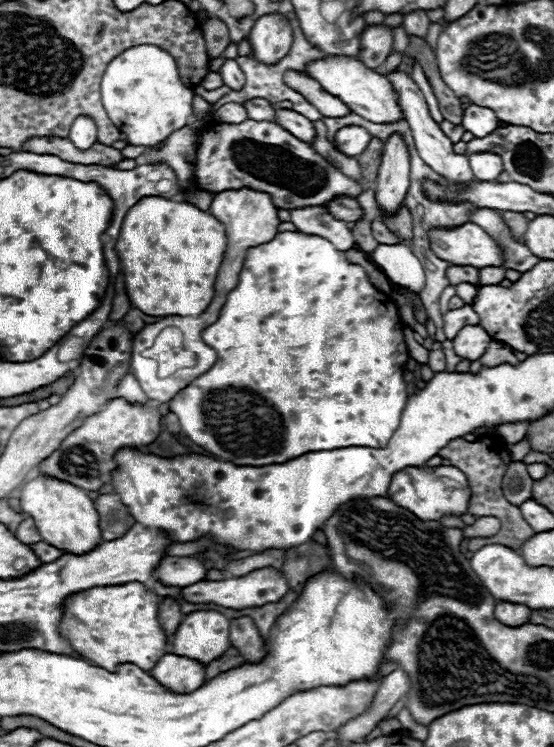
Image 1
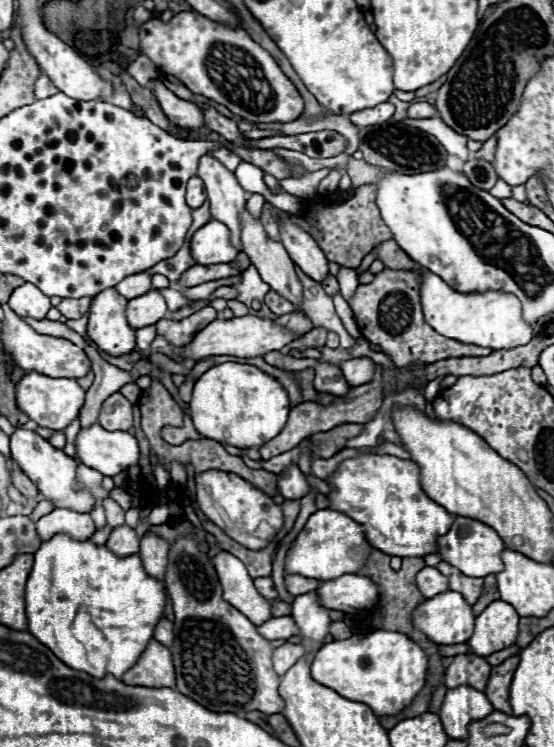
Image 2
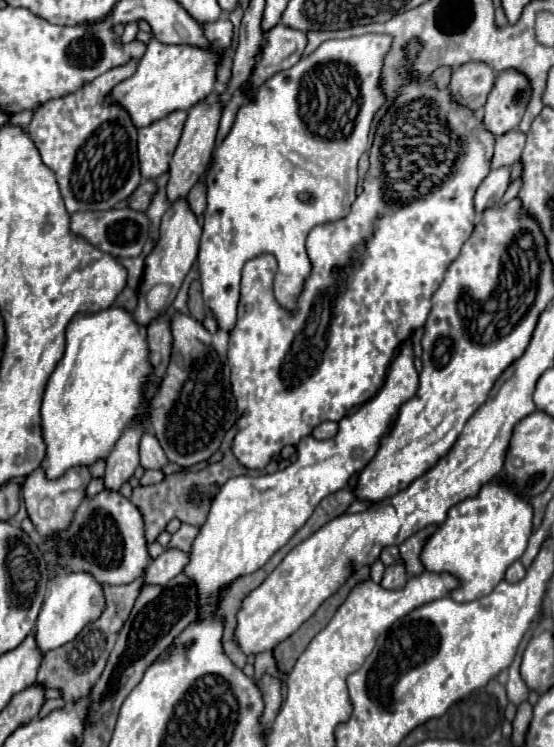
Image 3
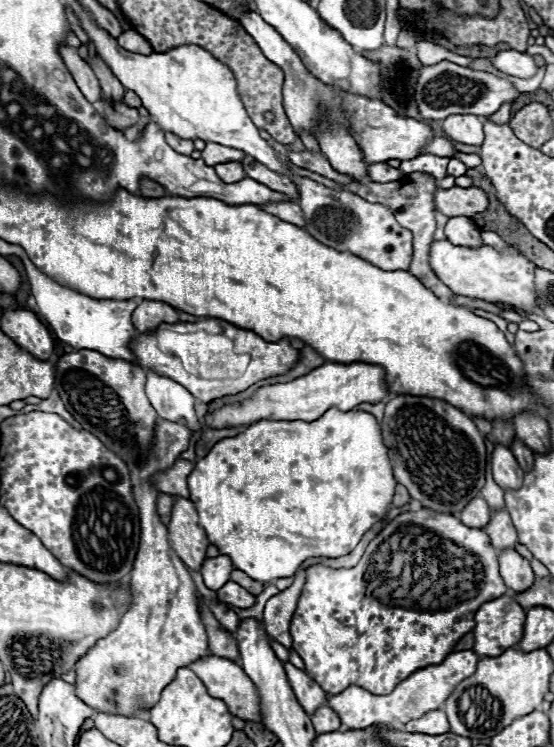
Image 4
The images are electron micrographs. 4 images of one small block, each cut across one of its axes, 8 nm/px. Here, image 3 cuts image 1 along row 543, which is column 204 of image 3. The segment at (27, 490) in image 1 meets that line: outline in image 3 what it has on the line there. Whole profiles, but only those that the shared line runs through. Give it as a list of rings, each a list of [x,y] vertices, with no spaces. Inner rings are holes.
[[[152,36],[134,76],[122,80],[112,90],[110,100],[122,104],[130,112],[132,122],[138,128],[148,126],[174,110],[190,110],[214,92],[216,72],[222,54],[224,50],[216,50],[210,46],[200,48],[188,44],[162,44]]]

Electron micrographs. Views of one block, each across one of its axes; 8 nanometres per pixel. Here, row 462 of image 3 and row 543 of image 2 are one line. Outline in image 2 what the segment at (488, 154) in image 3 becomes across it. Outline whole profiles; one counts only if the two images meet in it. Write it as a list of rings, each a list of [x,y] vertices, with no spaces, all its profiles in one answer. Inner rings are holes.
[[[208,470],[204,474],[196,476],[196,494],[200,502],[200,510],[218,524],[230,538],[240,542],[242,546],[250,550],[264,548],[276,532],[282,528],[282,510],[270,496],[256,490],[252,484],[242,480],[236,474],[220,472],[220,470]]]

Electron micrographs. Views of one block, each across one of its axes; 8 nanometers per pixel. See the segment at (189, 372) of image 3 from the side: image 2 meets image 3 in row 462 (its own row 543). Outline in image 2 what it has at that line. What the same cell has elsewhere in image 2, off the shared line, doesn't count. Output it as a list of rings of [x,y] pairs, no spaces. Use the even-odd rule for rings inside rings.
[[[196,528],[196,538],[180,538],[176,540],[172,546],[170,546],[170,554],[168,554],[168,572],[166,572],[166,588],[168,588],[168,594],[172,598],[172,604],[174,604],[174,642],[170,646],[170,652],[172,652],[172,658],[174,658],[174,666],[176,666],[176,690],[186,694],[188,698],[196,700],[198,704],[202,704],[204,708],[212,710],[212,712],[232,712],[232,714],[238,714],[238,716],[244,716],[246,712],[252,712],[252,710],[260,710],[264,714],[280,714],[284,710],[284,700],[278,696],[278,684],[280,684],[280,676],[272,670],[272,646],[268,640],[264,640],[258,632],[256,632],[256,626],[244,616],[240,614],[234,606],[230,606],[228,602],[222,600],[222,588],[220,588],[220,582],[218,582],[218,576],[214,572],[214,566],[210,564],[210,556],[204,554],[200,548],[198,548],[198,542],[204,540],[204,532]]]

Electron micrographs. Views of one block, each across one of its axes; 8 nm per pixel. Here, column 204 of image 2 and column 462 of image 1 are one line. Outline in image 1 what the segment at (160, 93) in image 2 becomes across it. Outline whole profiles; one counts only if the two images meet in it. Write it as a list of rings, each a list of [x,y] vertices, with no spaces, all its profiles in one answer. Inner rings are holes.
[[[470,104],[464,110],[462,128],[472,132],[476,138],[484,138],[484,136],[492,134],[498,126],[500,126],[500,120],[498,120],[498,116],[490,108],[482,108],[482,106]]]

